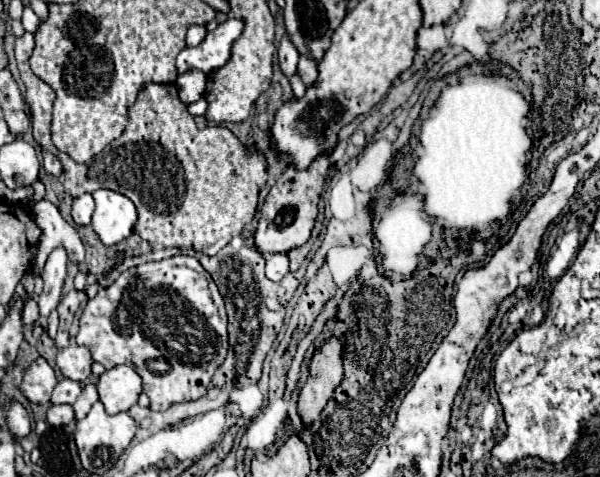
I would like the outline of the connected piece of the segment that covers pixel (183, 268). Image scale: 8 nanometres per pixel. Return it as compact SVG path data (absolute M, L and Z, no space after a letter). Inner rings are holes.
M173 256L161 262L147 262L125 270L111 286L101 288L85 306L79 318L77 344L87 346L93 360L107 370L119 364L133 366L143 378L143 392L151 398L151 410L167 410L175 402L197 400L207 392L213 372L227 356L227 312L225 300L211 274L195 256Z

